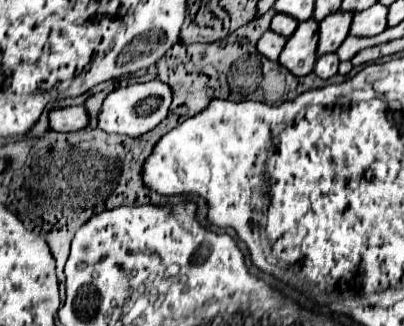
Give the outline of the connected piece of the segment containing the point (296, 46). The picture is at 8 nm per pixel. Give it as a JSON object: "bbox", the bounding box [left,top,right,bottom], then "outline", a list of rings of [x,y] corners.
{"bbox":[279,19,317,77],"outline":[[[315,19],[299,23],[295,35],[287,41],[279,55],[279,65],[283,65],[289,73],[295,73],[295,77],[303,77],[313,71],[317,61],[317,27]]]}

